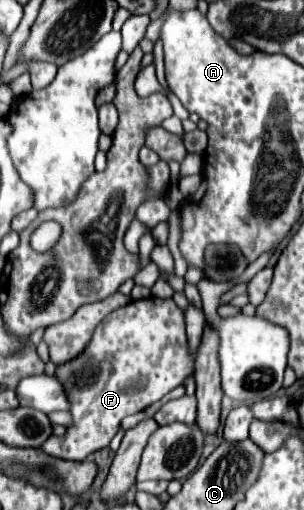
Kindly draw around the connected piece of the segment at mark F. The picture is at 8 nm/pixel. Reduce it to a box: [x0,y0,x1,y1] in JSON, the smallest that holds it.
[42,299,192,461]

